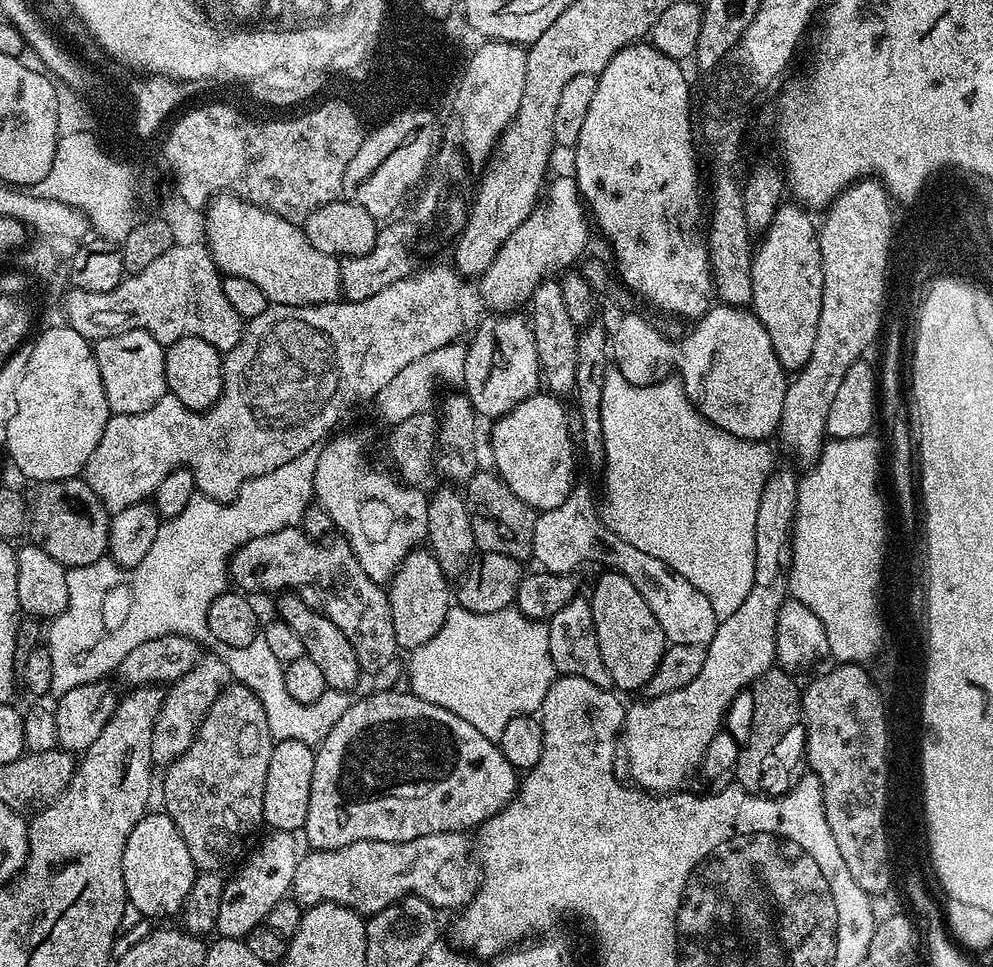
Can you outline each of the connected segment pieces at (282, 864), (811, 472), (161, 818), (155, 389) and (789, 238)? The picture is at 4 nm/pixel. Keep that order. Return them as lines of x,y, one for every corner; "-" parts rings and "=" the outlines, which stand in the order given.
272,830
267,834
259,839
237,867
238,872
225,881
216,923
216,932
223,939
245,939
267,919
278,901
285,899
291,891
299,868
299,839
295,833
288,831
=
868,437
848,438
846,440
829,439
820,458
807,469
805,476
799,477
800,489
796,503
796,517
792,523
792,566
788,569
788,591
791,599
806,606
824,623
827,632
828,650
831,659
836,662
865,662
871,659
872,648
876,648
876,636
880,636
880,628
876,628
876,600
872,600
872,588
876,588
876,568
880,568
880,546
882,545
882,525
880,502
872,484
824,484
824,464
874,464
874,454
868,454
=
163,810
149,811
130,830
130,838
126,838
126,850
122,858
122,874
128,891
128,903
137,908
144,916
172,916
181,911
184,899
190,894
190,886
198,875
196,863
190,858
190,850
186,850
186,842
182,842
182,834
174,826
174,822
=
126,330
122,334
95,341
98,374
102,374
109,413
117,416
142,414
164,397
168,392
164,349
165,345
159,344
150,334
146,334
146,330
=
781,203
774,214
774,222
755,245
752,257
754,294
750,308
762,326
766,326
774,354
778,354
778,362
785,373
795,374
814,354
814,340
818,338
818,320
822,314
824,275
817,221
812,221
799,203
788,203

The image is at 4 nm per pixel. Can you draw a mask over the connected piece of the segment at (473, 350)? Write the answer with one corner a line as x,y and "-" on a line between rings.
488,314
476,325
467,341
464,354
464,383
462,391
470,398
477,417
489,416
489,421
495,422
526,398
537,395
541,391
540,363
538,350
534,350
534,334
532,325
520,314

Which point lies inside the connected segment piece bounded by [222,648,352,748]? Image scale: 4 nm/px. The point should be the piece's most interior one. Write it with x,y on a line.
289,720

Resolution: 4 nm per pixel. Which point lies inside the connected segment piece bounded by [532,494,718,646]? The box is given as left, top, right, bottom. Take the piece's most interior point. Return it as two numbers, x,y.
572,534

